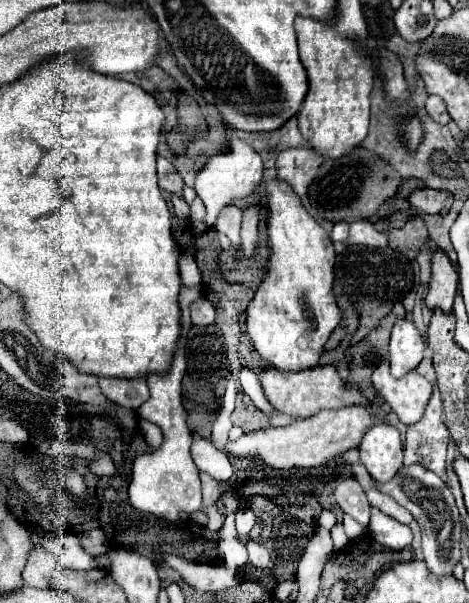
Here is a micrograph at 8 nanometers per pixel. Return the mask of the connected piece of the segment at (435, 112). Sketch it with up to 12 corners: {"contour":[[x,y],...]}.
{"contour":[[428,97],[428,115],[446,125],[450,115],[440,97]]}

